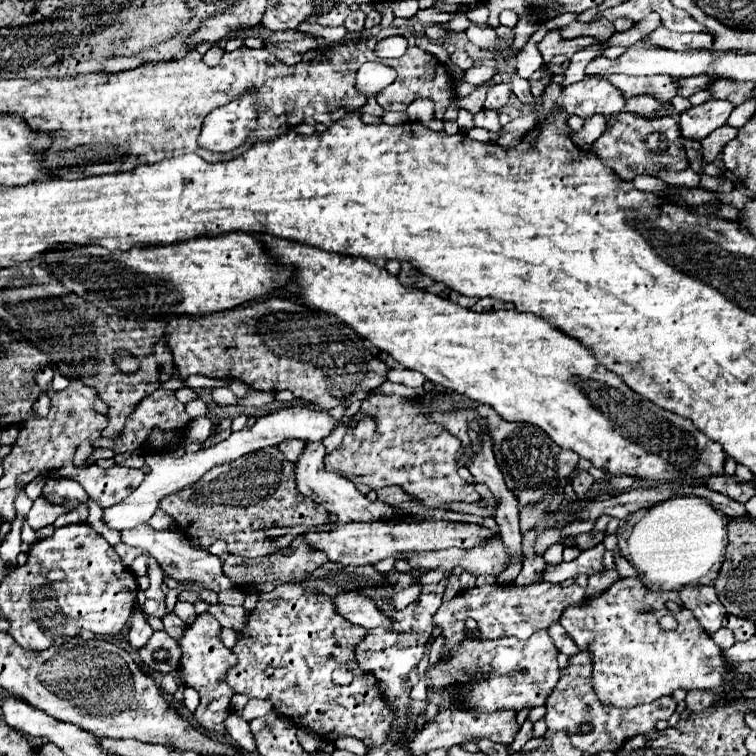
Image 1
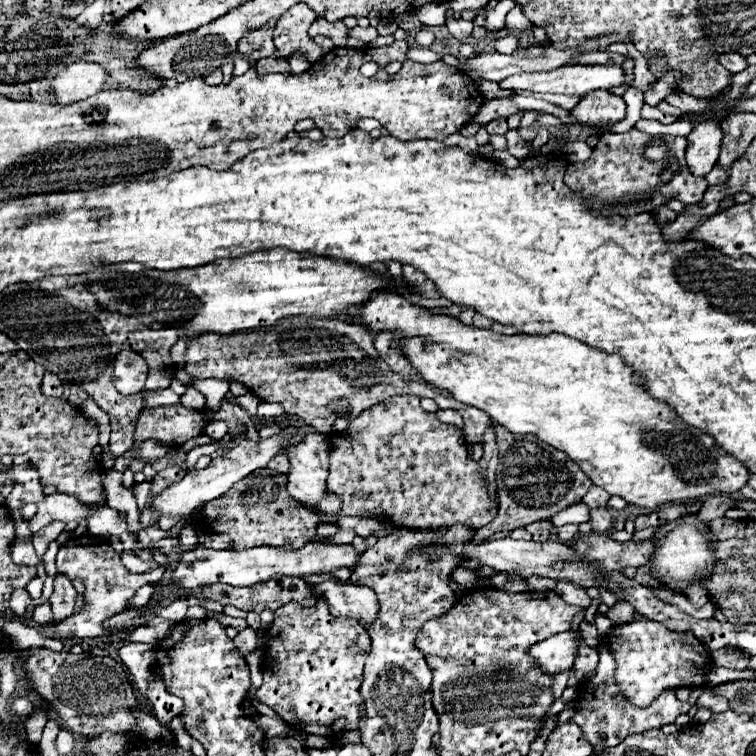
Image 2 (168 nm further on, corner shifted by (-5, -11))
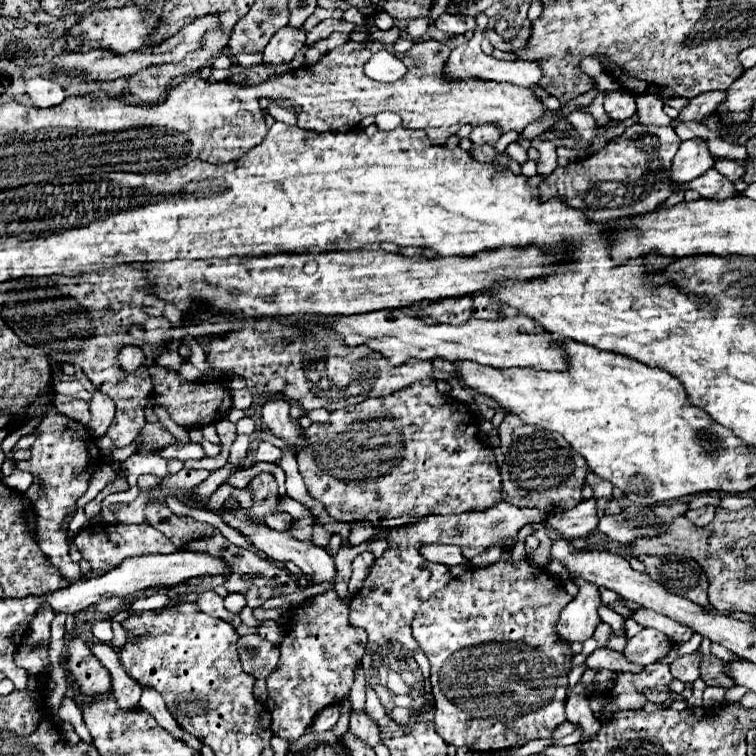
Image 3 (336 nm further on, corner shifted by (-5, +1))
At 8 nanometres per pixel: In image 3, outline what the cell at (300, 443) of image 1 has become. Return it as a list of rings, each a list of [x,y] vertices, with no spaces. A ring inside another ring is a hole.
[[[261,442],[259,448],[255,450],[255,460],[259,460],[259,462],[277,462],[277,460],[281,460],[281,456],[283,456],[283,452],[277,446],[267,444],[267,442]]]

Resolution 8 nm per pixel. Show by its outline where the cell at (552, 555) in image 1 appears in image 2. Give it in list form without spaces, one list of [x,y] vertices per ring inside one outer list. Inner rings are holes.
[[[557,582],[555,592],[557,592],[559,596],[563,596],[565,602],[575,604],[575,606],[579,606],[579,608],[589,608],[589,606],[591,606],[591,598],[587,596],[587,592],[585,592],[583,588],[573,588],[573,584]]]

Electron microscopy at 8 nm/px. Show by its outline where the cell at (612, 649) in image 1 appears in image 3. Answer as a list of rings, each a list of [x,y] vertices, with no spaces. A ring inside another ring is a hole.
[[[643,628],[639,634],[629,638],[625,646],[625,658],[637,666],[647,666],[659,662],[669,654],[673,642],[655,628]]]

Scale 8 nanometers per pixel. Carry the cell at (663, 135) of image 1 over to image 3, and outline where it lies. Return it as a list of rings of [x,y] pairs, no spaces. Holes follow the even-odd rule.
[[[631,124],[619,138],[609,140],[607,146],[583,160],[569,162],[567,166],[557,166],[541,184],[541,200],[549,200],[553,196],[565,196],[567,204],[585,212],[589,220],[595,222],[617,222],[629,220],[629,216],[641,216],[645,212],[653,212],[657,204],[667,200],[673,192],[679,190],[697,190],[703,198],[725,200],[735,196],[733,182],[721,176],[715,168],[709,168],[701,178],[691,180],[689,184],[669,184],[665,176],[669,176],[669,168],[673,156],[677,154],[681,140],[671,126],[645,126]]]

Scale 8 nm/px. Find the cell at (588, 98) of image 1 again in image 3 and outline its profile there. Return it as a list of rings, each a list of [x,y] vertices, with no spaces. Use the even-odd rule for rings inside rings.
[[[615,90],[613,94],[605,94],[605,112],[611,120],[627,120],[635,112],[635,100],[631,92]]]

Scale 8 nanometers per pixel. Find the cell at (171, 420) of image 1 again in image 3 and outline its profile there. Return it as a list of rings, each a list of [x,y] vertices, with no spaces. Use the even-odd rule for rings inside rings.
[[[151,366],[149,374],[155,386],[157,404],[163,406],[169,412],[171,420],[183,428],[199,428],[199,426],[203,428],[211,422],[225,418],[227,410],[231,408],[231,392],[221,384],[215,384],[215,382],[191,384],[191,382],[185,382],[177,372],[169,372],[161,366]]]

